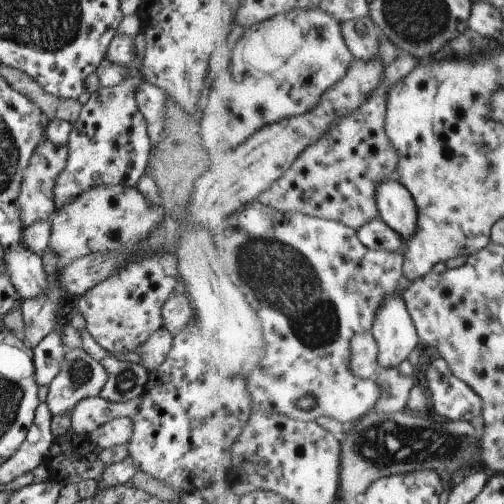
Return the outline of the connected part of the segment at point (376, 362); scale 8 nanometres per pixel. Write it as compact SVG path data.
M373 331L359 332L352 341L352 372L360 378L377 379L383 370L380 365L380 342Z

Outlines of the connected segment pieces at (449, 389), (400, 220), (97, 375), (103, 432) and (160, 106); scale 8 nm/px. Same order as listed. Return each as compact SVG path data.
M444 357L432 362L427 379L438 417L473 422L483 416L484 398L452 370Z
M397 176L380 184L378 206L385 221L407 242L418 234L420 210L418 210L416 198Z
M69 350L60 362L58 376L48 386L48 410L53 416L70 415L81 400L98 396L107 378L104 366L88 352Z
M118 417L102 424L89 434L89 441L100 449L127 445L133 433L131 418Z
M142 78L136 88L136 102L148 126L148 136L153 145L162 140L164 134L165 92Z

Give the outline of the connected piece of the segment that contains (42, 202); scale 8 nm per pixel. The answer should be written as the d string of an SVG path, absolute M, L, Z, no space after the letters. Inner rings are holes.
M50 138L40 142L34 150L34 154L28 160L28 166L24 170L20 192L16 200L16 206L20 208L20 220L22 224L32 226L40 220L48 220L53 216L56 202L54 202L54 186L56 186L56 176L66 168L68 160L68 144L56 148Z

